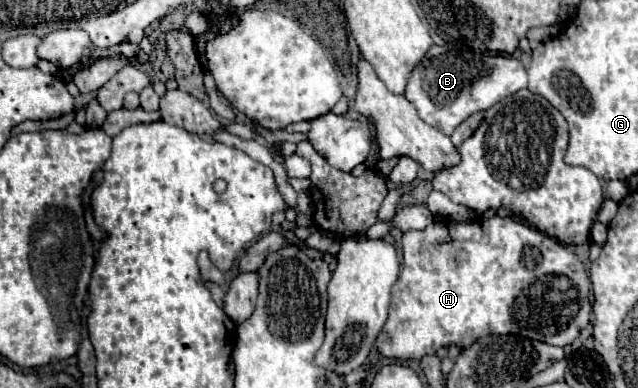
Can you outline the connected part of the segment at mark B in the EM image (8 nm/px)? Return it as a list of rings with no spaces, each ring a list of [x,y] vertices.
[[[433,45],[423,57],[423,63],[413,69],[405,97],[427,125],[451,135],[469,115],[487,111],[523,87],[527,87],[527,71],[521,59],[485,53],[485,57],[473,57],[469,65],[459,51]]]

